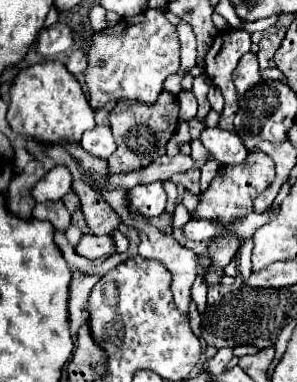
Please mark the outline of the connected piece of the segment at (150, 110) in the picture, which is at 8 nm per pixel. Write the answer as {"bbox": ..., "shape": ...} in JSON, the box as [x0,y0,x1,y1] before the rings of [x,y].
{"bbox":[108,93,178,173],"shape":[[[162,93],[154,105],[146,103],[116,103],[110,111],[110,129],[116,139],[116,151],[110,155],[108,163],[112,167],[112,173],[132,173],[140,171],[142,167],[148,167],[154,163],[154,159],[162,157],[166,153],[168,139],[178,129],[178,99],[176,95]]]}

